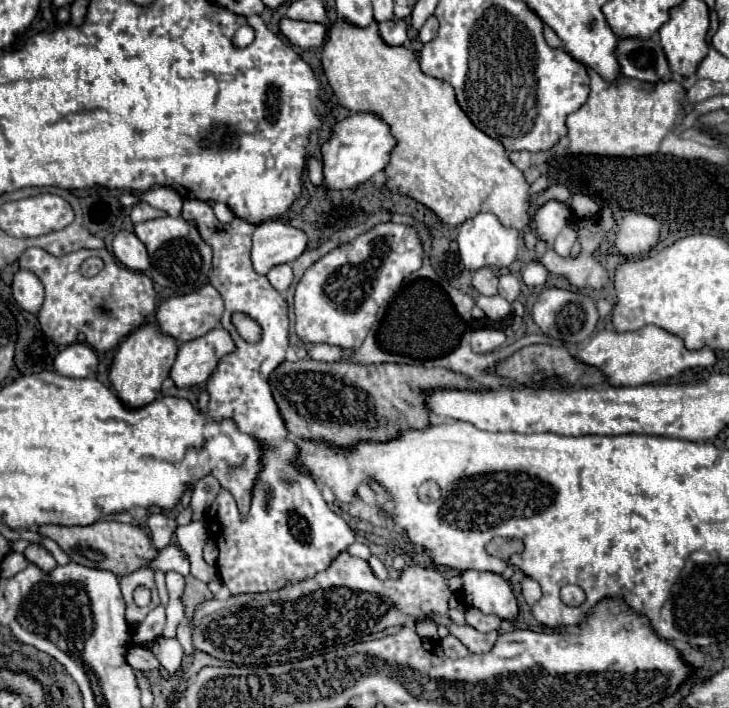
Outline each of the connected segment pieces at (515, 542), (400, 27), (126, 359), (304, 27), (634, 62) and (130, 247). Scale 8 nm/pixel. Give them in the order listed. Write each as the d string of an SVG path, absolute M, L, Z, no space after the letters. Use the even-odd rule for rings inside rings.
M497 537L497 539L491 539L487 543L487 553L495 555L503 561L507 561L513 553L521 553L521 551L523 551L521 539L501 539L501 537Z
M393 19L387 23L379 23L379 35L381 39L391 45L391 47L399 47L407 41L407 23L401 19Z
M157 325L139 327L119 345L109 371L109 381L113 385L113 391L127 409L141 409L159 397L161 383L167 379L175 355L177 355L175 339L163 335Z
M281 19L279 23L281 33L293 43L303 49L311 47L321 47L325 43L327 29L323 23L307 23L307 21L291 21L291 19Z
M653 35L647 41L621 39L617 45L617 57L625 77L639 79L645 83L659 83L673 79L669 63L659 43L659 35Z
M121 231L113 239L113 255L133 271L145 271L149 267L149 255L139 237L131 231Z

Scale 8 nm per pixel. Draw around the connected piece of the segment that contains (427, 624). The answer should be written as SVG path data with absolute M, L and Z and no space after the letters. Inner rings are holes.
M419 619L417 621L417 633L423 637L423 639L431 639L435 641L437 639L437 623L433 619Z

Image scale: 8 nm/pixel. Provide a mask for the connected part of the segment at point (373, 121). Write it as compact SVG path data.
M371 113L349 115L343 121L337 121L331 127L329 139L323 143L323 187L341 191L365 183L371 175L385 169L389 153L395 145L395 139L389 133L389 127Z

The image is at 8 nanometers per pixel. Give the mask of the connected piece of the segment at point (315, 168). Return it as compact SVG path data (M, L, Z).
M309 155L309 159L307 159L307 175L313 181L313 185L317 185L317 187L321 185L321 163L313 155Z

